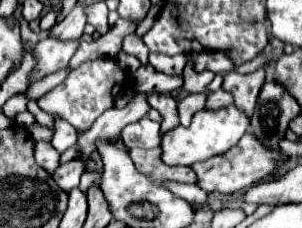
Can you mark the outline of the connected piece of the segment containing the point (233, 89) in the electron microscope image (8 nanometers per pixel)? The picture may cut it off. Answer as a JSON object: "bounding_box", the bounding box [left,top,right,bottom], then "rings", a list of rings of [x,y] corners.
{"bounding_box":[222,69,266,117],"rings":[[[258,69],[250,75],[240,75],[240,73],[232,71],[232,73],[224,75],[222,89],[232,93],[234,95],[234,105],[240,107],[250,117],[252,111],[254,111],[254,105],[256,105],[258,91],[264,85],[264,77],[266,77],[264,69]]]}

